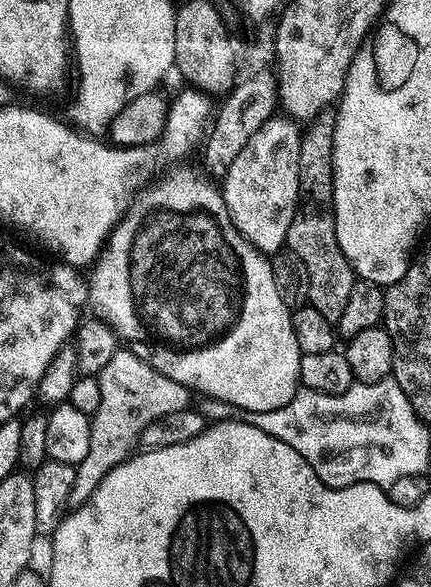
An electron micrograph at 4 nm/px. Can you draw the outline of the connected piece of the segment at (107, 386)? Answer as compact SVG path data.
M119 348L96 377L100 386L100 406L90 419L92 440L88 443L88 456L74 468L76 480L72 492L68 492L71 507L84 505L92 492L96 492L100 480L131 457L145 426L160 420L160 416L168 416L168 412L180 412L191 405L191 391L156 372L156 368L125 348Z

